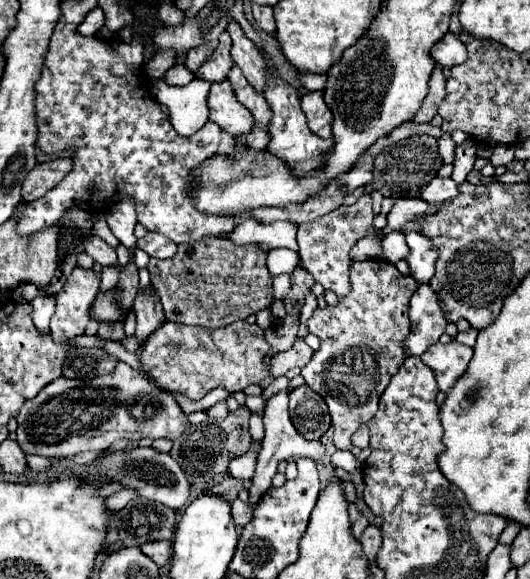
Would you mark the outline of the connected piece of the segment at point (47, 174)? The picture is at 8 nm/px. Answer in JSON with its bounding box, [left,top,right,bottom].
[23,158,73,202]

